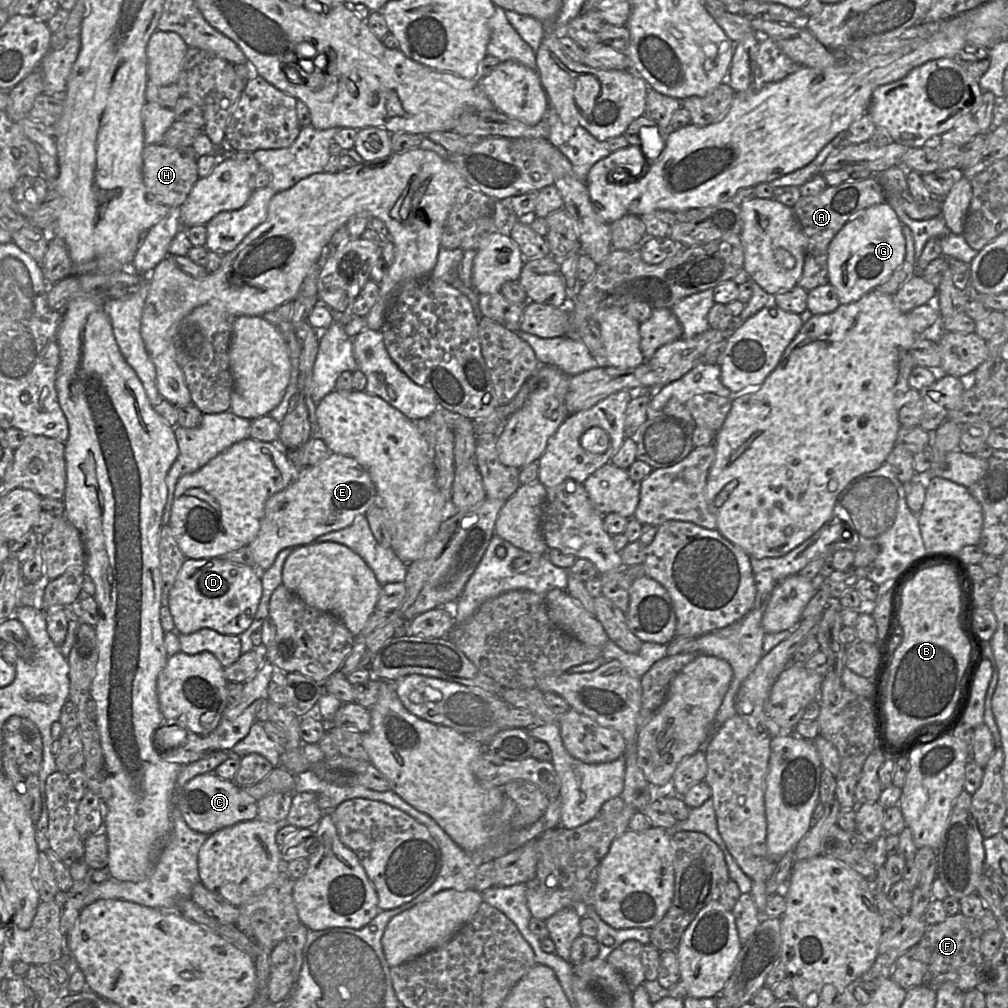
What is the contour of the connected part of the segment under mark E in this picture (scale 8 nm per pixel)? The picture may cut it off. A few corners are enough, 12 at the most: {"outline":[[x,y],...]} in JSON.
{"outline":[[330,453],[266,503],[248,545],[281,550],[349,526],[376,502],[369,473]]}

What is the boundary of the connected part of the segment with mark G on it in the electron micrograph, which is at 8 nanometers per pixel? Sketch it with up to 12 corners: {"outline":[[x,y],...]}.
{"outline":[[883,202],[861,209],[828,246],[840,304],[904,262],[902,223]]}

